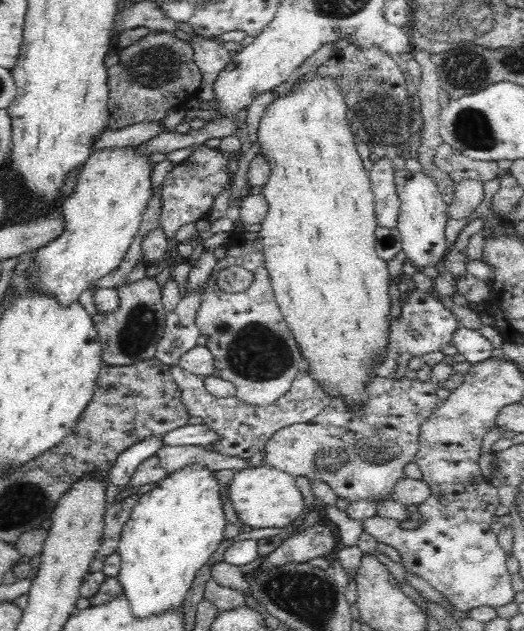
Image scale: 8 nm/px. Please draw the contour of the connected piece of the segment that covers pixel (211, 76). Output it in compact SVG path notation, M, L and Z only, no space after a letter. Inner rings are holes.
M202 35L191 36L191 38L194 61L202 72L200 93L197 93L196 98L210 101L214 99L214 82L230 63L231 56L219 39L206 38Z

